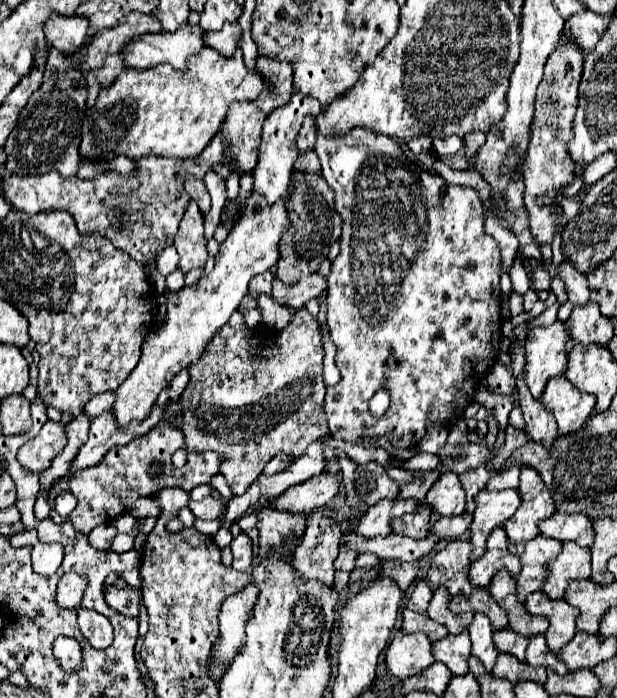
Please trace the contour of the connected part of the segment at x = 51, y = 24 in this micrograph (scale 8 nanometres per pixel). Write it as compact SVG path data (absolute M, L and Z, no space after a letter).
M51 17L45 25L45 35L49 43L59 49L61 53L75 53L83 47L85 35L89 31L89 19L87 17Z

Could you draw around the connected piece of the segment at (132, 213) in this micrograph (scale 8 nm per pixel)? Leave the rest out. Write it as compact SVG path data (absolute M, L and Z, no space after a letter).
M217 133L199 159L175 159L175 157L143 157L137 177L119 177L117 173L105 173L97 179L61 177L59 173L45 173L37 177L11 175L3 179L3 199L15 209L35 215L41 211L67 211L77 223L81 235L99 233L113 239L113 245L129 253L139 263L155 263L157 255L173 245L179 221L191 201L185 193L185 177L203 179L213 165L225 165L225 137Z

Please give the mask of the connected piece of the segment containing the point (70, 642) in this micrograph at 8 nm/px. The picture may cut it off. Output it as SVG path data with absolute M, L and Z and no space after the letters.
M57 637L53 643L53 657L65 671L75 671L81 667L83 651L75 637Z

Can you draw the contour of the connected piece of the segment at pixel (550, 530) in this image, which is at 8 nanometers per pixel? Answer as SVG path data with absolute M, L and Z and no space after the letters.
M555 513L549 519L539 523L539 531L545 537L559 541L575 541L581 547L593 545L593 521L583 513Z

